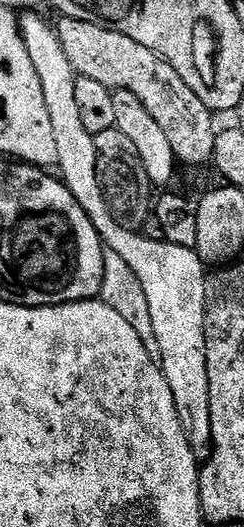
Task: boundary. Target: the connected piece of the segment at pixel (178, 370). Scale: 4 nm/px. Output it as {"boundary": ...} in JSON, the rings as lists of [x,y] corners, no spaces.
{"boundary":[[[38,16],[21,19],[21,34],[30,52],[35,71],[43,84],[47,108],[55,125],[56,153],[60,162],[61,181],[70,188],[71,195],[80,203],[100,230],[105,247],[116,250],[129,271],[138,279],[142,294],[148,300],[152,316],[152,330],[160,345],[158,358],[170,380],[176,406],[184,420],[188,439],[197,447],[207,447],[212,441],[210,378],[208,369],[208,308],[210,278],[204,275],[206,263],[191,245],[147,238],[135,229],[121,224],[108,206],[97,172],[97,144],[81,116],[76,98],[76,73],[59,42],[57,31]]]}

